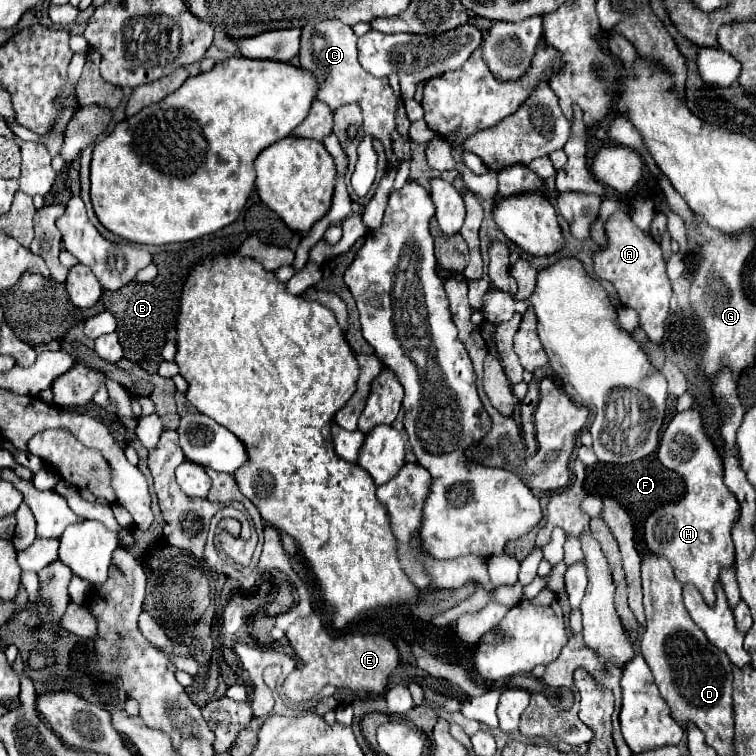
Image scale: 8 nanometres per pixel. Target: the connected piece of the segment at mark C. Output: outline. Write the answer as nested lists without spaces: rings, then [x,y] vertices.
[[[338,19],[306,23],[302,29],[302,49],[300,49],[300,65],[314,73],[318,79],[318,93],[316,99],[324,101],[332,111],[346,103],[356,103],[364,115],[364,131],[372,133],[376,139],[382,141],[386,159],[390,167],[398,167],[406,161],[412,161],[410,141],[396,131],[396,115],[398,115],[398,97],[390,89],[388,79],[376,79],[362,69],[358,61],[356,49],[356,35],[352,27],[344,25]]]

